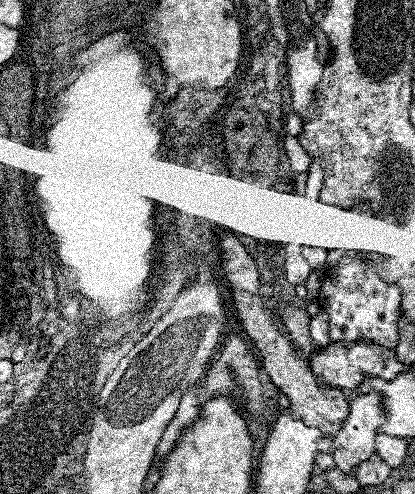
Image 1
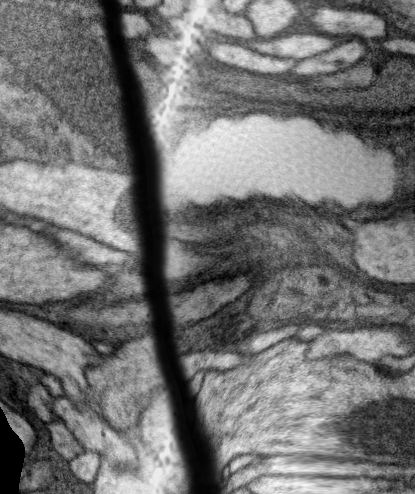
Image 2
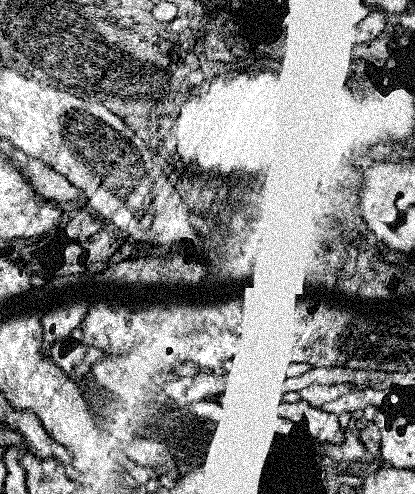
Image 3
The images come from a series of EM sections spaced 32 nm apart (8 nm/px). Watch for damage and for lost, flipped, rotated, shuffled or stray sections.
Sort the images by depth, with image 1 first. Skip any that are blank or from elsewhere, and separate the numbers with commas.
1, 2, 3

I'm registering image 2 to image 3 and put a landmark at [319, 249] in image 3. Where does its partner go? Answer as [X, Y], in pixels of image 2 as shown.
[316, 281]

